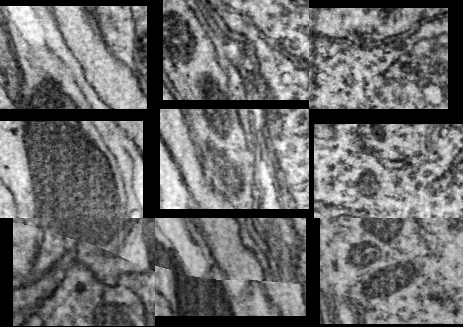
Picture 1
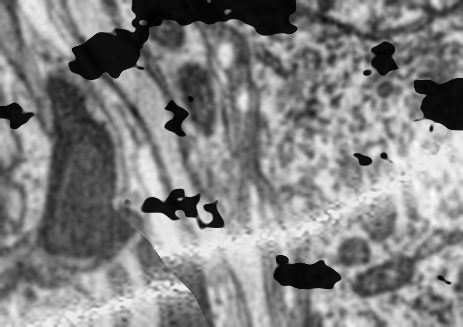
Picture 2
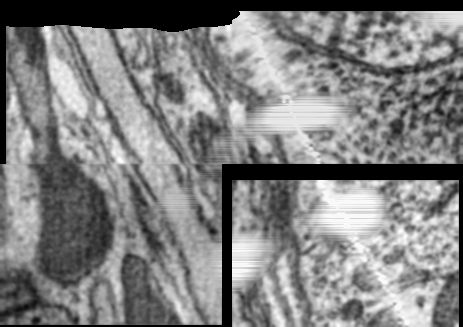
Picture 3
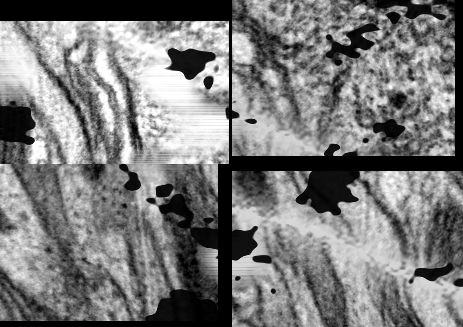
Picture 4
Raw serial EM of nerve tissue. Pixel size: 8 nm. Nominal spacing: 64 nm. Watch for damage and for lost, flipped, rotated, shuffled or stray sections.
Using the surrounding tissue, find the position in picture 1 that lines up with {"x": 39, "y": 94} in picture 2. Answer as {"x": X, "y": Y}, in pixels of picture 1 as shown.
{"x": 12, "y": 82}

